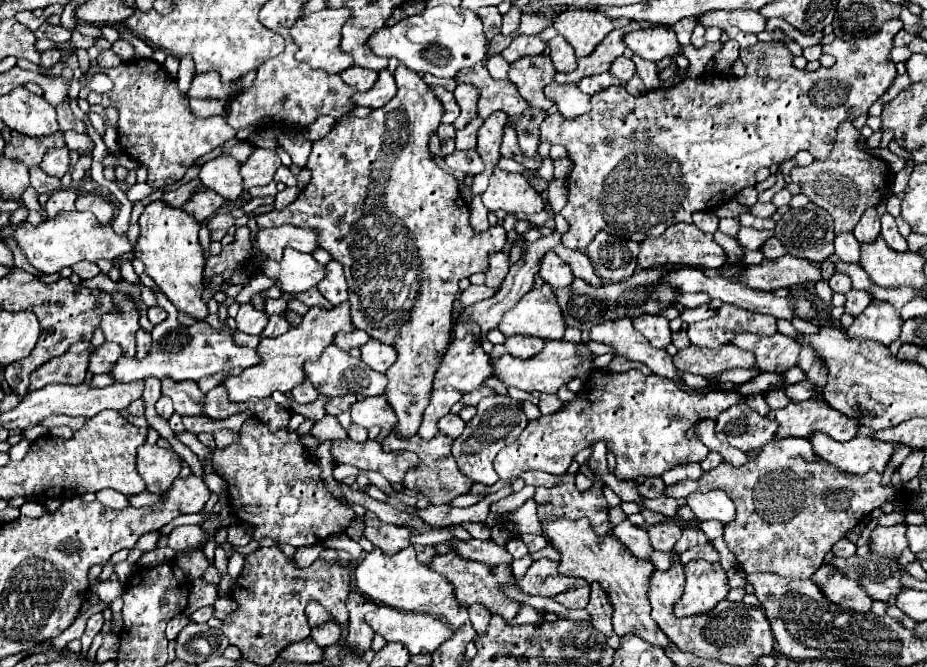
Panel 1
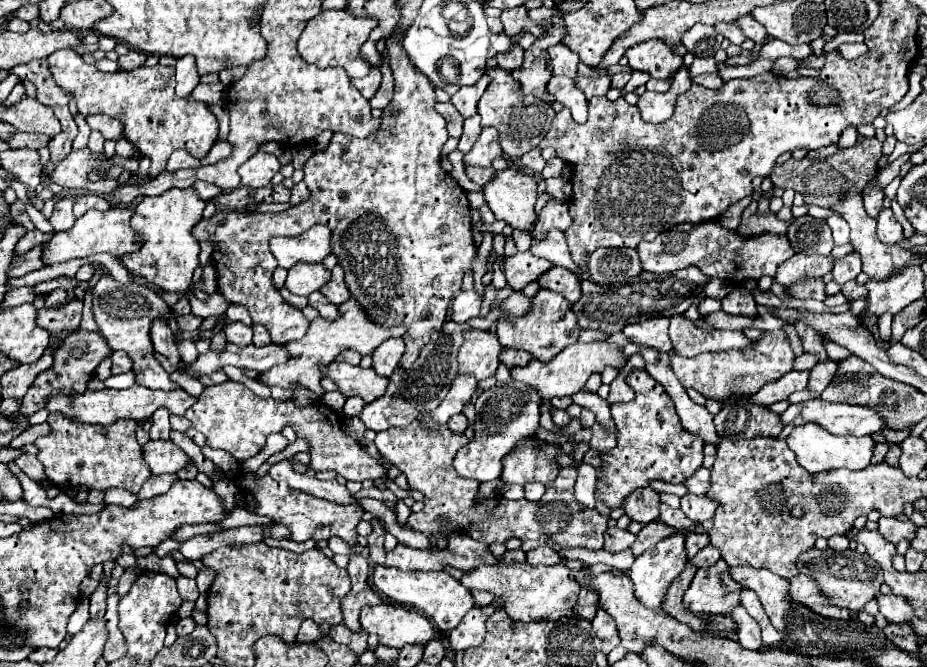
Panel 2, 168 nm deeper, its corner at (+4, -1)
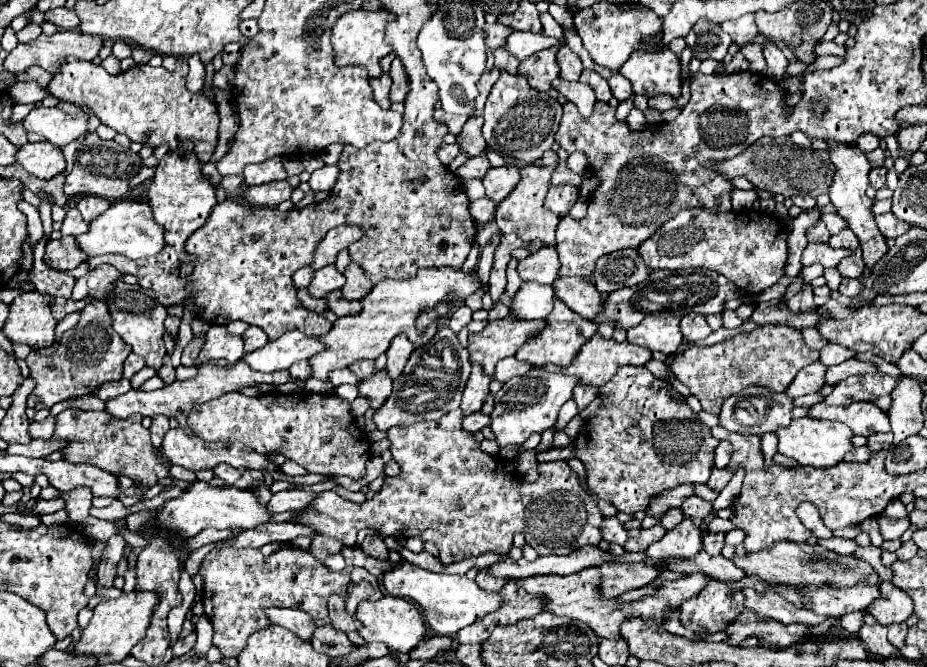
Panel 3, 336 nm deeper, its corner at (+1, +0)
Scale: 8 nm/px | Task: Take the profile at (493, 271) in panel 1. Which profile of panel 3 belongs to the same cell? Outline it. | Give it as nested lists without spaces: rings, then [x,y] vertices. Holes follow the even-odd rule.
[[[545,246],[539,252],[527,256],[525,260],[519,262],[517,272],[521,280],[535,280],[541,284],[553,284],[559,272],[559,260],[557,260],[557,250],[553,246]]]

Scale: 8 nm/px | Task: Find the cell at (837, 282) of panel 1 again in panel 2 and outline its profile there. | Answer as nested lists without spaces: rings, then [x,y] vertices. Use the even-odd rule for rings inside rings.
[[[852,253],[852,255],[846,255],[846,257],[838,259],[834,263],[834,269],[832,269],[834,283],[838,283],[838,285],[844,285],[844,283],[856,279],[858,273],[860,273],[860,257],[858,257],[858,253]]]

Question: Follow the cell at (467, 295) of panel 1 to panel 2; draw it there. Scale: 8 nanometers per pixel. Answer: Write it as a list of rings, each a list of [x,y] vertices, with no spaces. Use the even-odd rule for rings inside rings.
[[[474,289],[472,291],[460,291],[452,303],[452,321],[464,323],[464,321],[480,315],[482,299],[484,297]]]

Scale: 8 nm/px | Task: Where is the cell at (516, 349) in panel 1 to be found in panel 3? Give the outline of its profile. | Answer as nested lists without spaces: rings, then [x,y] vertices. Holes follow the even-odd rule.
[[[515,356],[503,358],[503,360],[497,364],[497,372],[493,374],[493,380],[507,382],[507,380],[511,380],[511,378],[515,378],[515,376],[525,376],[529,370],[531,370],[531,366],[519,362]]]

